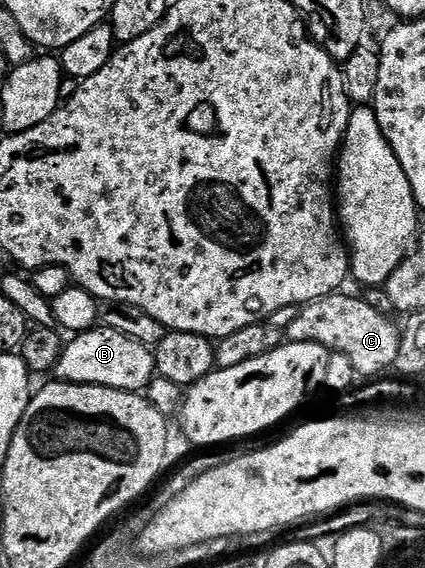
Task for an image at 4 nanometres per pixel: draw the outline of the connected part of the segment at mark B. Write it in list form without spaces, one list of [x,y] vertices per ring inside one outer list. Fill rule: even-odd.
[[[95,328],[75,334],[63,345],[53,373],[63,382],[80,382],[83,386],[107,386],[113,390],[145,391],[156,376],[151,347],[118,331]]]

